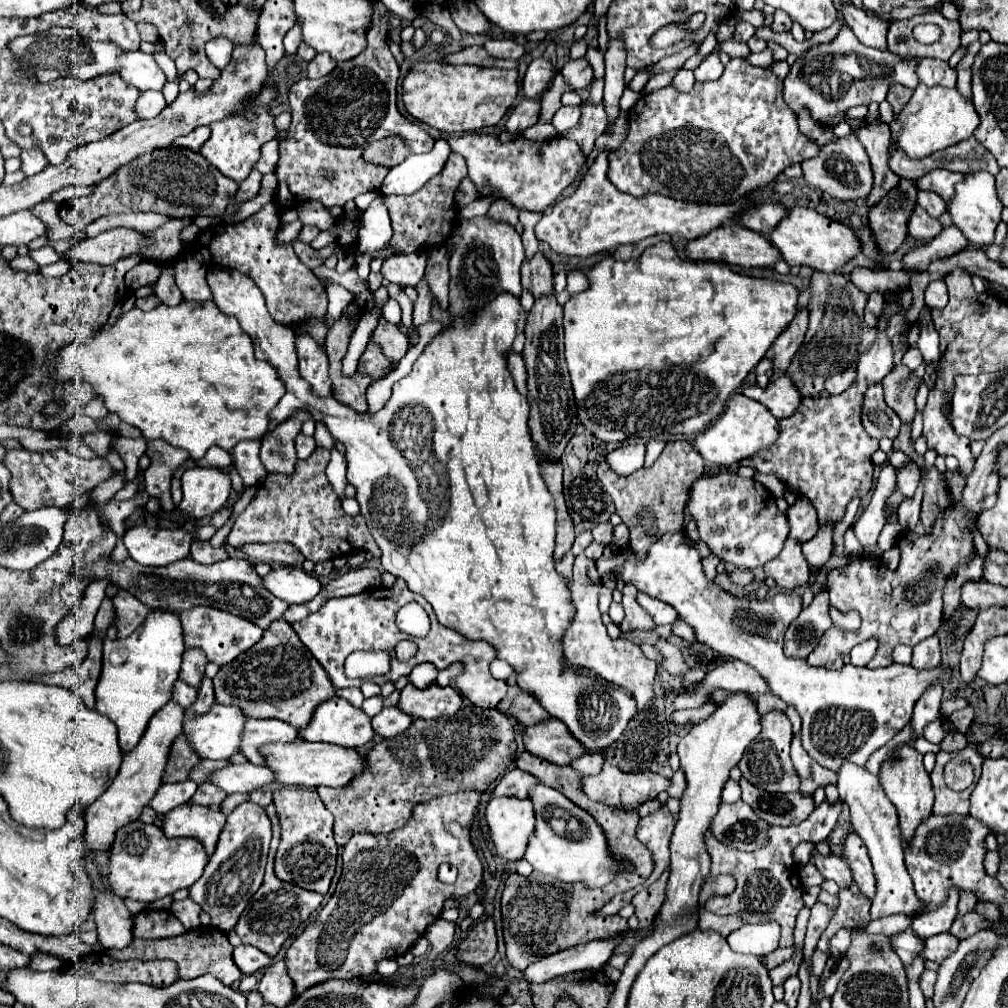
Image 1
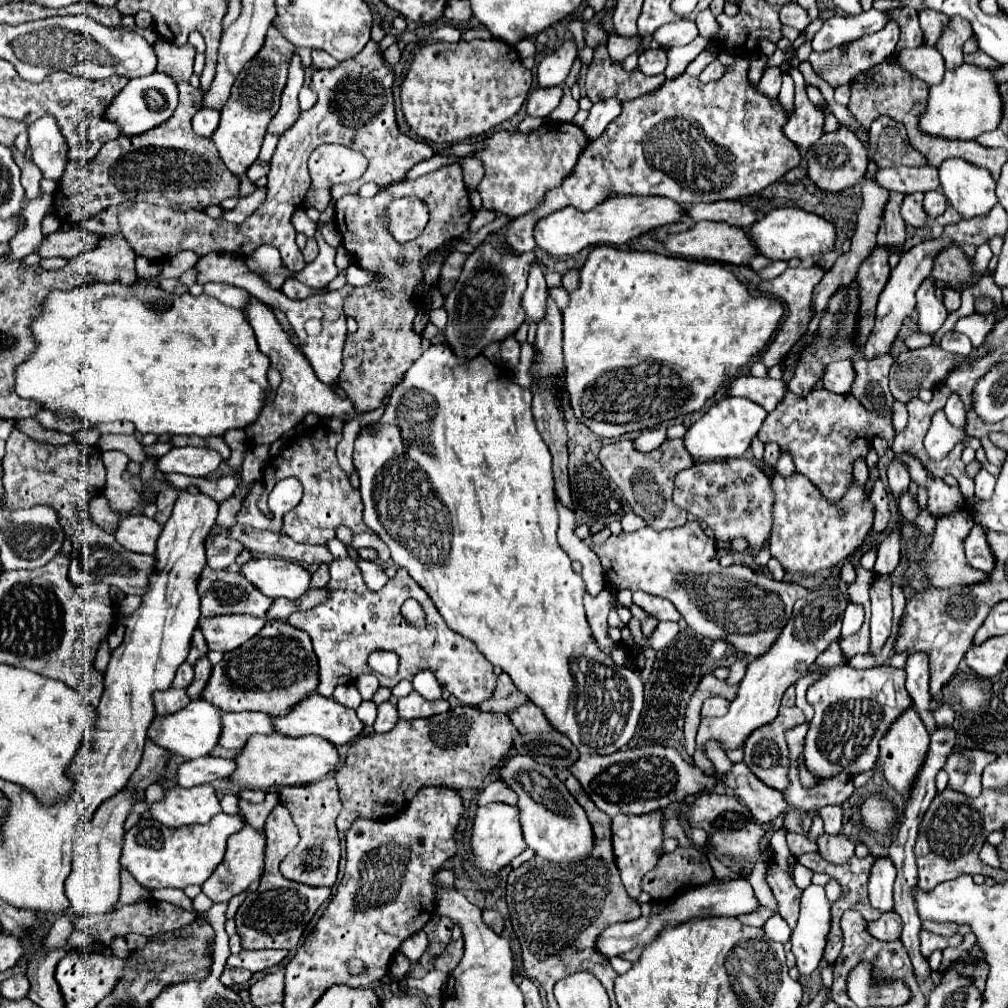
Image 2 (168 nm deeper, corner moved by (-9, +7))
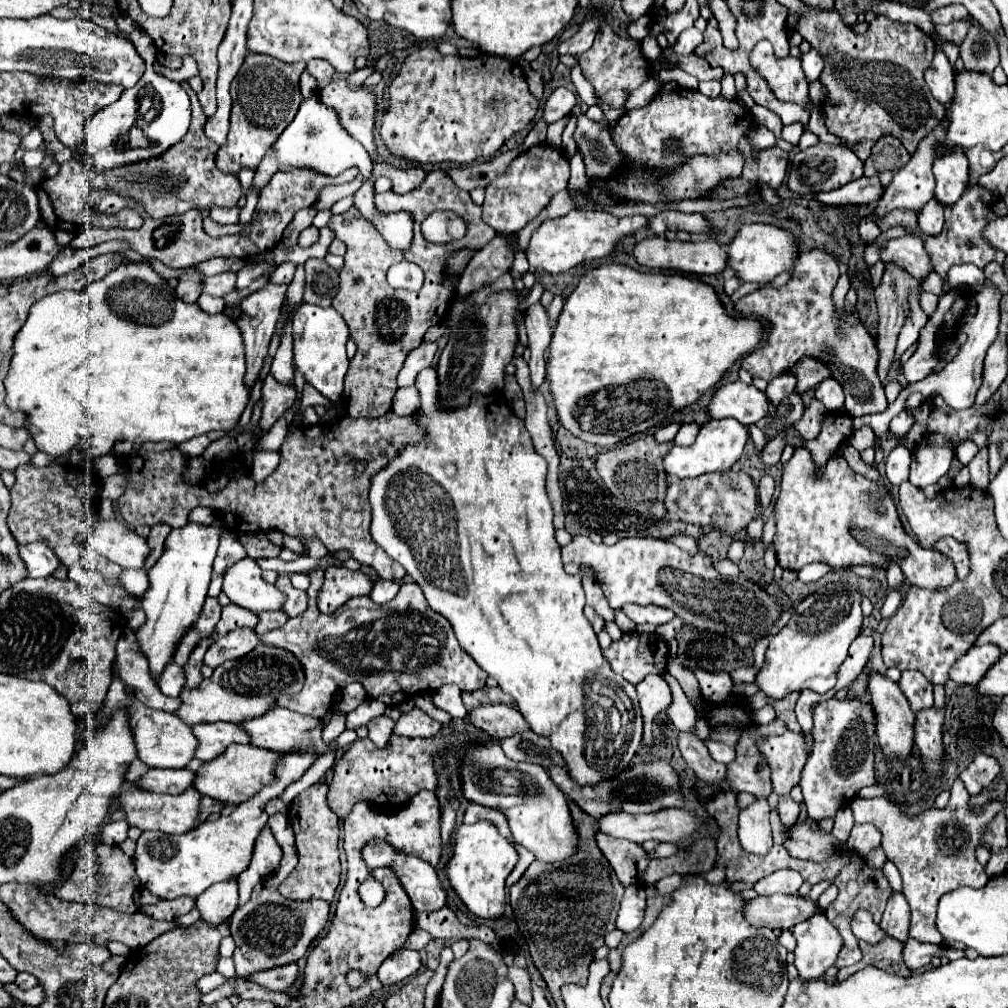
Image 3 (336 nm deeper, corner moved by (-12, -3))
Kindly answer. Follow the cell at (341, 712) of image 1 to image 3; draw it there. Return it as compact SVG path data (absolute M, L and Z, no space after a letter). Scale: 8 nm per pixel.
M272 707L268 713L260 715L258 719L250 719L246 723L240 723L240 727L250 735L250 745L262 747L268 751L278 751L278 753L292 751L294 747L306 747L306 743L308 743L308 747L314 747L316 753L324 753L324 751L328 751L330 745L336 745L338 749L346 749L356 741L356 731L344 731L336 741L326 745L322 741L322 729L318 727L318 721L314 717L304 717L300 713L294 713L294 711L282 709L282 707Z

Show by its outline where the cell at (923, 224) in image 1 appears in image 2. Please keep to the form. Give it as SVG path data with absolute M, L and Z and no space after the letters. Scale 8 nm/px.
M911 193L905 195L905 201L901 205L901 217L905 223L913 225L913 227L923 227L927 225L929 217L923 209L923 193Z

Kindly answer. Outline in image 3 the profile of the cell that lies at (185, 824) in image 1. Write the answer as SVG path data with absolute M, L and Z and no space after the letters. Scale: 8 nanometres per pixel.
M194 789L184 791L182 795L158 795L158 793L148 793L148 791L120 791L120 795L116 797L116 803L118 803L118 809L124 811L130 827L138 827L142 831L154 829L166 835L178 835L178 833L186 833L196 827L200 795Z

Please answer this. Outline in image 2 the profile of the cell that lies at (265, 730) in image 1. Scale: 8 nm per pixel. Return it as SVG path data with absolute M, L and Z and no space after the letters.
M251 711L251 713L223 713L223 731L219 745L227 749L243 749L247 739L257 733L273 733L273 715Z

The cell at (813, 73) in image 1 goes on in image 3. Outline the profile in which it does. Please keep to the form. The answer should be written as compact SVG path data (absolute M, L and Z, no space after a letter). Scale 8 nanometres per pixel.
M936 51L932 65L924 73L926 85L930 87L932 95L942 103L948 105L954 97L954 69L946 59L944 51Z

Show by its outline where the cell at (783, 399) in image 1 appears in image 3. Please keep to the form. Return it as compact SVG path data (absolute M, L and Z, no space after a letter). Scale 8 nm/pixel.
M726 383L712 395L708 415L712 419L738 419L748 427L768 415L768 399L754 385Z

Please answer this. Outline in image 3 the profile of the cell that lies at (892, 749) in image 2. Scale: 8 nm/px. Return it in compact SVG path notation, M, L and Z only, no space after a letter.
M870 671L868 673L868 685L866 691L870 695L870 703L874 707L876 715L876 735L880 741L880 747L888 759L908 759L914 747L914 711L910 709L906 697L902 695L898 683L890 681L884 673Z

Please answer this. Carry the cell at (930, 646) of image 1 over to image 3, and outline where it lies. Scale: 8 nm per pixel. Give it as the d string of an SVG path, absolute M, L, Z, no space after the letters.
M902 671L902 679L898 681L898 685L904 697L908 699L912 711L920 711L934 705L932 683L918 671Z

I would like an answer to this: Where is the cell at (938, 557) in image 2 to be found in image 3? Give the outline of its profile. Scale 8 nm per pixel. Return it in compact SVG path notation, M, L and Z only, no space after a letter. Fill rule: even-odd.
M798 447L792 459L784 465L780 497L774 507L774 517L776 517L776 527L778 527L776 537L774 537L776 559L778 559L778 565L782 565L784 569L798 571L808 563L822 561L822 563L828 563L834 571L844 571L848 565L872 565L886 571L888 563L896 561L904 577L916 587L944 589L956 579L954 565L950 563L950 559L944 559L944 555L934 549L924 549L916 539L912 539L902 529L890 489L882 481L870 481L854 473L850 465L846 463L846 459L838 453L826 461L826 467L816 467L810 451L806 451L806 447ZM856 539L866 539L866 545L858 543Z

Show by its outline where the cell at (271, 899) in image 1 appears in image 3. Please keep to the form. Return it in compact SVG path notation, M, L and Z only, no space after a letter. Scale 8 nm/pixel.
M272 815L268 819L268 825L278 841L278 845L284 851L282 865L276 873L268 875L264 881L260 881L252 897L246 905L240 905L232 919L230 919L230 935L236 941L236 951L234 951L234 965L236 965L236 977L246 979L246 975L282 967L288 963L296 963L298 959L304 957L312 941L322 933L322 929L328 923L328 903L326 901L292 901L286 899L278 893L278 883L282 883L288 873L296 867L298 855L294 847L294 833L290 829L290 823L286 815Z

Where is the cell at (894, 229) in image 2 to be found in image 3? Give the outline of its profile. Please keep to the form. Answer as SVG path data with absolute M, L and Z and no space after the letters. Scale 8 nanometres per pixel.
M886 267L882 283L874 289L876 295L876 307L878 307L878 339L876 339L876 347L878 347L878 377L882 379L882 383L888 379L890 373L890 365L894 361L894 347L896 347L896 339L900 333L900 327L906 319L908 313L908 293L914 291L914 287L918 287L918 281L908 275L906 271L902 271L900 267Z

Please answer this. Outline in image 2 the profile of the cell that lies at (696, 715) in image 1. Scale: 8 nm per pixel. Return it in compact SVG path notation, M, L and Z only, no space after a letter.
M744 656L741 660L736 661L729 667L729 677L727 677L727 683L733 685L733 683L739 683L743 679L749 659L747 656Z

